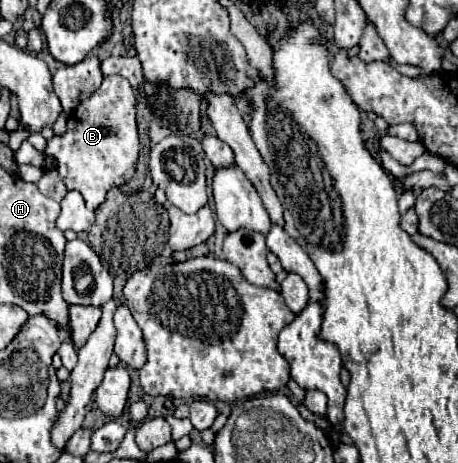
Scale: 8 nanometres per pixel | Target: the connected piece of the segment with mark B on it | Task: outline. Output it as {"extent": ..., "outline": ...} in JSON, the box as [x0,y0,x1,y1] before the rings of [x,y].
{"extent":[45,75,139,211],"outline":[[[109,75],[101,87],[71,113],[67,131],[47,141],[45,153],[55,157],[59,177],[67,191],[79,191],[91,211],[103,203],[111,187],[123,187],[135,175],[139,153],[135,105],[137,97],[129,81],[121,75]]]}

